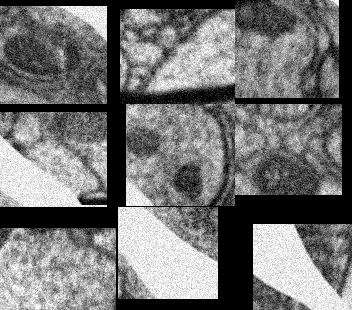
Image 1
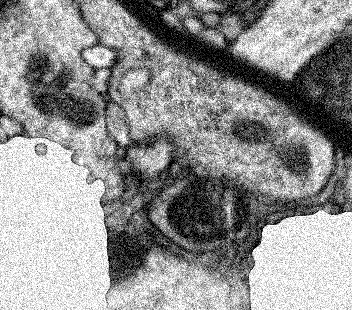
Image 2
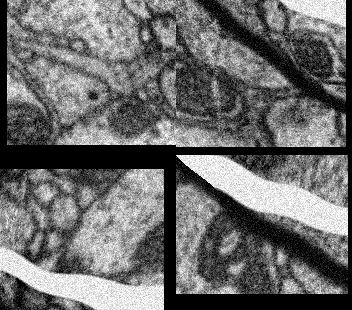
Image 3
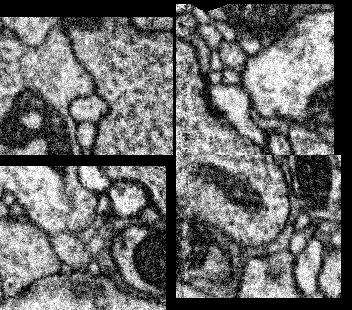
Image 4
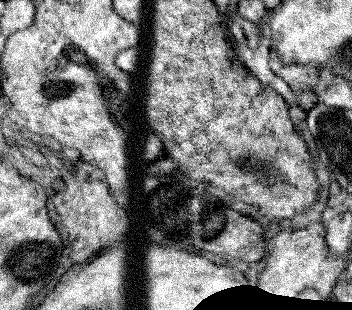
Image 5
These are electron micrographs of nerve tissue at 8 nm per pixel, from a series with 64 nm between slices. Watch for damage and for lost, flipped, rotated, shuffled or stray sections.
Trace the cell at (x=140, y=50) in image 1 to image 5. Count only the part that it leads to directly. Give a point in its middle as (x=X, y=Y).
(x=254, y=9)

